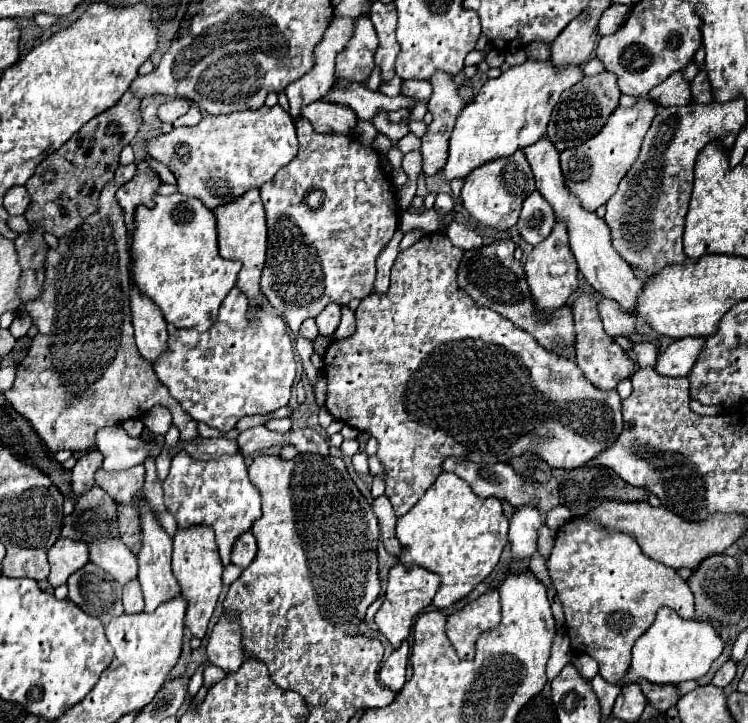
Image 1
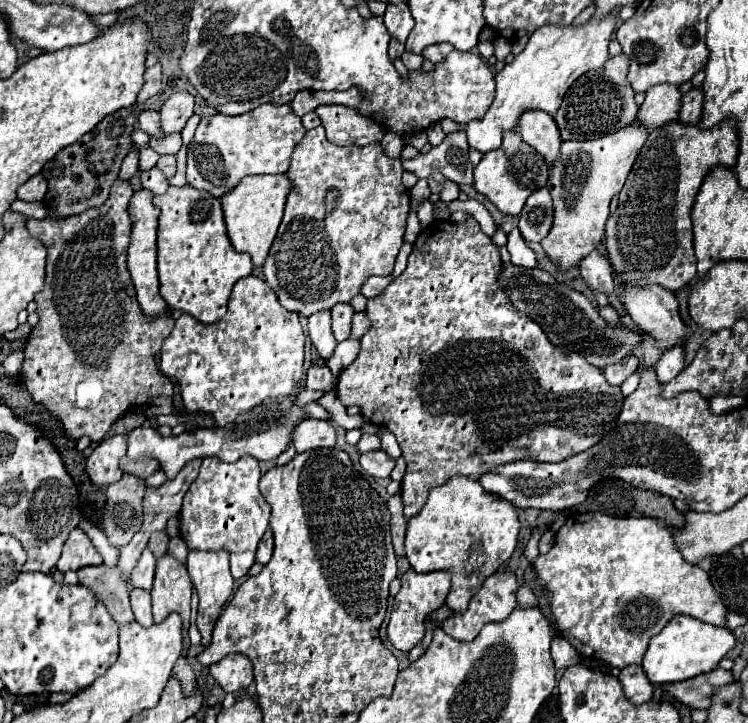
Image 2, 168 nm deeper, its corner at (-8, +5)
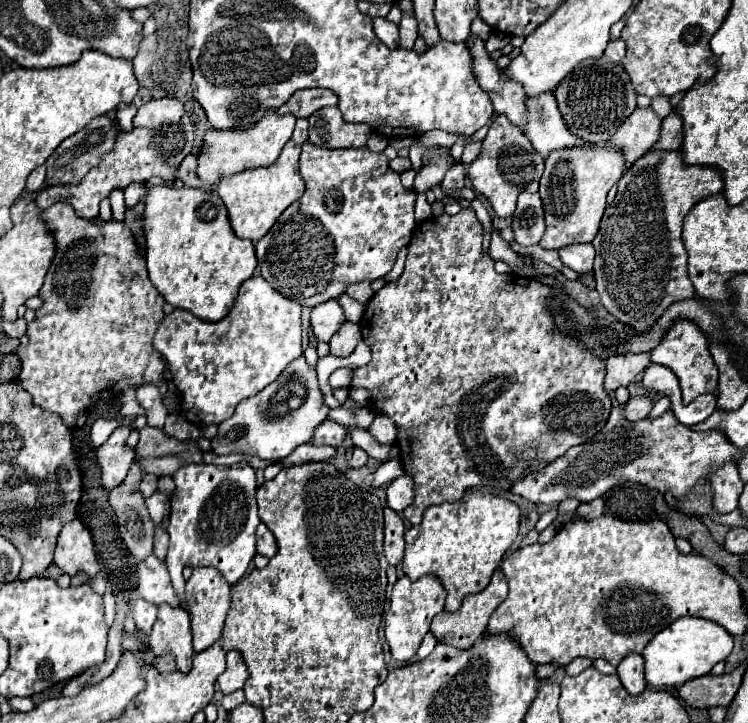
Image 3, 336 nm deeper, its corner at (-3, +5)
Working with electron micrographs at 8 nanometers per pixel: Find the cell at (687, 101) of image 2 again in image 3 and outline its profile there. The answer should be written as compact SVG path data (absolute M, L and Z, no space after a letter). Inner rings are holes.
M672 109L672 113L668 117L664 117L664 121L662 121L662 133L654 147L656 149L680 149L682 141L684 141L682 121L680 121L680 115Z

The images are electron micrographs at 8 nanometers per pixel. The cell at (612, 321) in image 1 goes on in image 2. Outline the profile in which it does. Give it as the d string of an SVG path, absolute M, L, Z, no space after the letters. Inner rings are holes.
M593 251L593 253L589 253L587 257L583 257L583 259L579 261L579 273L581 273L581 277L583 277L589 285L593 285L593 289L595 289L597 293L609 295L609 293L615 291L613 273L611 273L611 269L609 269L609 261L607 261L601 253Z

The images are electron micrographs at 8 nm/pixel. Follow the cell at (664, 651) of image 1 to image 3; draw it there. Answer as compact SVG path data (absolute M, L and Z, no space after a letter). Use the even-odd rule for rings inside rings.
M680 617L668 629L662 629L644 649L644 677L652 687L676 687L694 677L706 675L718 661L724 661L732 651L732 637L720 625L696 619Z

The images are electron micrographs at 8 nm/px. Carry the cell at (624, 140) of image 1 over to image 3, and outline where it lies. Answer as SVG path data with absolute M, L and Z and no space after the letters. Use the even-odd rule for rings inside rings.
M582 145L572 149L556 149L546 159L546 169L540 179L540 197L546 211L546 231L540 239L542 249L562 249L564 245L576 245L576 243L592 243L600 229L600 221L606 209L606 195L612 185L620 181L624 175L624 153L620 149L612 149L606 145Z

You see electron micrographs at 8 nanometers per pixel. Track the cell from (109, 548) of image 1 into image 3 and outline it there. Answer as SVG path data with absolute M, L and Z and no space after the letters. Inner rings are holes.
M150 555L148 559L138 563L136 577L138 577L140 597L144 597L146 601L150 601L154 605L160 605L160 603L178 605L178 597L172 589L170 575L168 575L168 569L166 569L164 561Z

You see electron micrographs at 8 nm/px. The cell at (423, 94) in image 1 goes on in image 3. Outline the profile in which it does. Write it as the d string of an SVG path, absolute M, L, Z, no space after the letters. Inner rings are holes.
M402 15L402 21L400 21L400 47L412 49L416 37L418 37L418 33L416 33L416 19Z

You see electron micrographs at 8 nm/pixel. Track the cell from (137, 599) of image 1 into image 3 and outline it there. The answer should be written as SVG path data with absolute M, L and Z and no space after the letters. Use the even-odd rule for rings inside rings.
M140 597L132 605L132 617L136 621L136 627L146 631L146 633L152 631L152 625L156 621L156 613L158 613L156 605L152 605L152 603L148 603L148 601L140 599Z

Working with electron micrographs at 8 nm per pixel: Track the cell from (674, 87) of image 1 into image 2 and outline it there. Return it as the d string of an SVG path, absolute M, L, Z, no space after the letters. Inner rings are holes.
M657 85L647 91L637 113L637 123L647 131L669 125L677 119L677 105L681 105L679 89L675 85Z

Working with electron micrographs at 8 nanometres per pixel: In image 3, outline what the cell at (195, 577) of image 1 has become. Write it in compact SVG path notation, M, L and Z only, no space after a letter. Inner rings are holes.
M212 567L192 569L192 577L186 583L186 601L192 617L192 637L194 637L192 645L194 645L194 651L200 653L220 639L222 625L230 609L230 585L224 581L224 577L220 577L218 569L212 569Z

